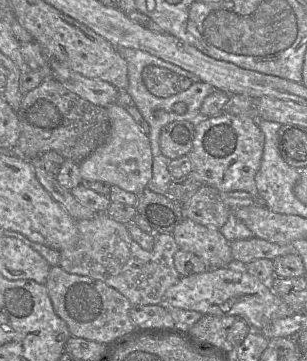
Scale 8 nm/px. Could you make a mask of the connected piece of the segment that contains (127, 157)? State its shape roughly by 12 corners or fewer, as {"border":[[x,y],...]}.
{"border":[[113,103],[107,139],[79,163],[83,182],[138,194],[152,178],[151,143]]}

